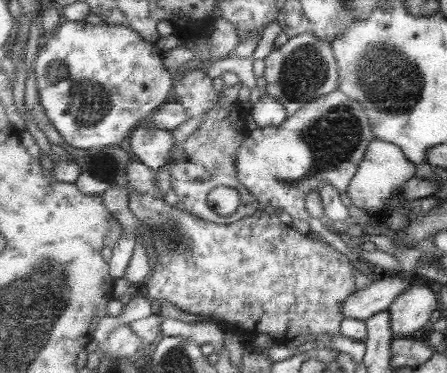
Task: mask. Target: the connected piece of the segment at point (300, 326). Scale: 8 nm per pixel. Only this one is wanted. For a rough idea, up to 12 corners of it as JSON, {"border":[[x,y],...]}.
{"border":[[131,190],[147,298],[250,341],[339,336],[353,263],[257,211]]}

